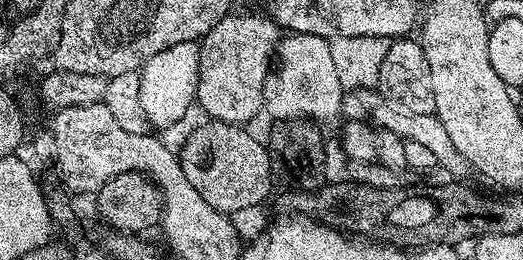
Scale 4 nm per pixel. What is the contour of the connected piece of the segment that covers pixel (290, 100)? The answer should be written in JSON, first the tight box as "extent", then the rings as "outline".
{"extent":[263,33,343,124],"outline":[[[287,33],[279,41],[276,65],[264,84],[263,111],[270,110],[271,119],[283,122],[289,118],[309,118],[327,124],[342,110],[343,86],[336,76],[332,48],[327,39],[311,34]]]}

